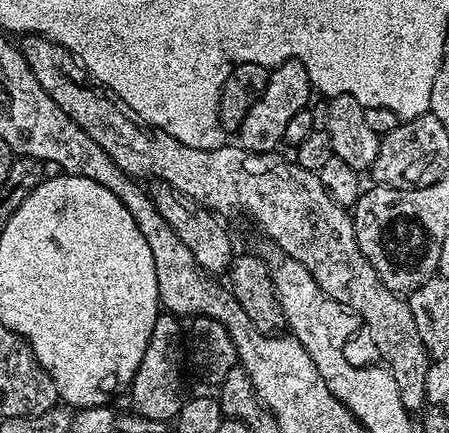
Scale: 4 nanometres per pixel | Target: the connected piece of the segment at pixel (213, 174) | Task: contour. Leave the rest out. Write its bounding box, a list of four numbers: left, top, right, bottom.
[19,35,431,410]

